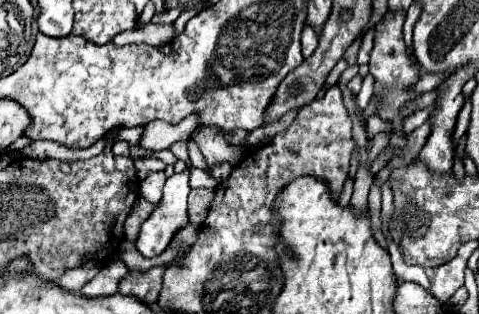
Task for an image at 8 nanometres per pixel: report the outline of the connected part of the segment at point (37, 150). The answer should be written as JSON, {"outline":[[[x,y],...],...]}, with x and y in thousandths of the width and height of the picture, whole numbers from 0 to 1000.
{"outline":[[[209,443],[186,471],[154,475],[138,471],[104,446],[79,446],[69,449],[63,462],[52,468],[44,487],[58,503],[71,506],[113,503],[134,513],[163,513],[203,497],[217,471],[217,459],[217,443]]]}

